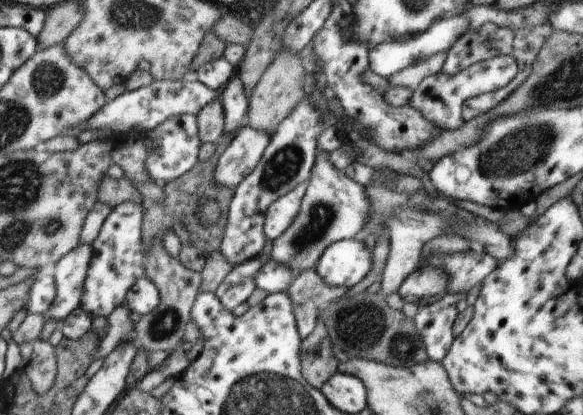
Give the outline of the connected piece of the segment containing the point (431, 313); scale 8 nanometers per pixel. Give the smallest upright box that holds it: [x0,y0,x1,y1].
[412,294,462,363]

